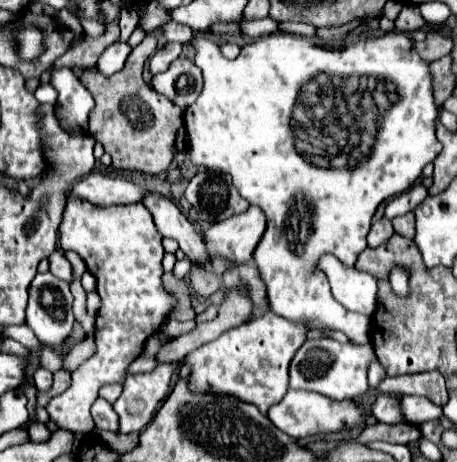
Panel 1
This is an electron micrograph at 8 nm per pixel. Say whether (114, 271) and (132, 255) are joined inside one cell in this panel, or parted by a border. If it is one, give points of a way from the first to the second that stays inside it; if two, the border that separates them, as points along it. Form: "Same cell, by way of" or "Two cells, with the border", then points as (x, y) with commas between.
Same cell, by way of (121, 263)

